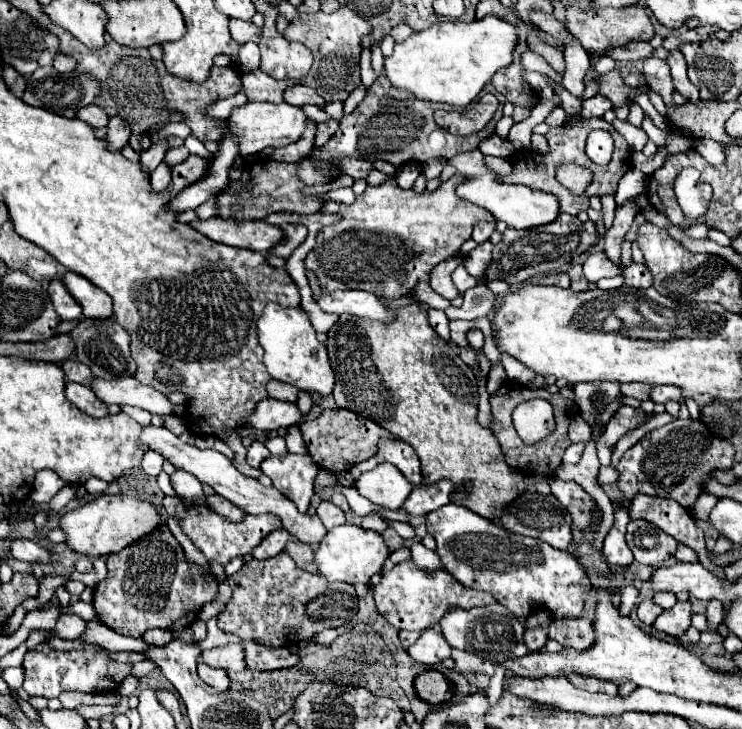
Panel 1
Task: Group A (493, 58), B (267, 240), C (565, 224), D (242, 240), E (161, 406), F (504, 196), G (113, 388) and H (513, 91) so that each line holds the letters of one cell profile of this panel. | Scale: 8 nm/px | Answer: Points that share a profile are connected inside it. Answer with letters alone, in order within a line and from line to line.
A
B D
C
E G
F
H

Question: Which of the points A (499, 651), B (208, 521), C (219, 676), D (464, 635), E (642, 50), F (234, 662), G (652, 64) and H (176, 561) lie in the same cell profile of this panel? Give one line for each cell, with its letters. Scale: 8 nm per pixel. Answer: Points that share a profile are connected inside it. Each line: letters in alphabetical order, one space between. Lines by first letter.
A D
B
C
E
F
G
H

